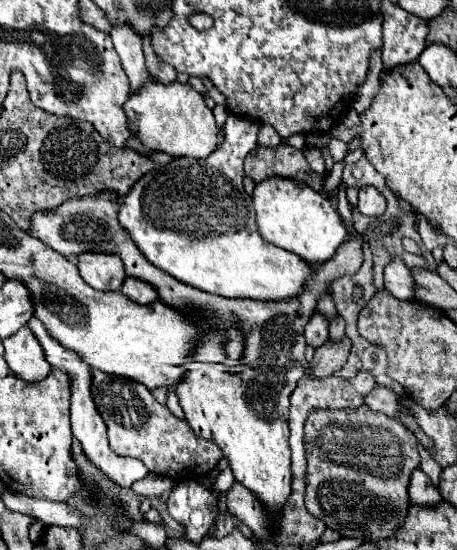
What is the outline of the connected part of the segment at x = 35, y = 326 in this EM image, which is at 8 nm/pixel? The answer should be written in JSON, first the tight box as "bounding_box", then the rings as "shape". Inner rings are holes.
{"bounding_box":[28,318,148,488],"shape":[[[32,318],[28,322],[30,330],[34,332],[34,336],[40,340],[44,352],[46,352],[46,360],[50,362],[50,366],[54,368],[60,368],[64,372],[70,374],[72,378],[72,406],[70,406],[70,418],[72,418],[72,432],[74,432],[74,438],[80,440],[86,456],[112,480],[116,482],[118,486],[122,488],[130,488],[136,480],[142,480],[146,474],[148,474],[148,468],[136,460],[136,458],[124,458],[124,456],[118,456],[116,452],[110,450],[108,446],[108,436],[106,436],[106,424],[102,420],[102,416],[98,416],[98,408],[94,404],[94,398],[92,398],[92,376],[90,376],[90,366],[86,366],[86,362],[70,348],[64,348],[62,344],[58,344],[58,340],[54,340],[52,336],[48,336],[46,332],[46,326],[42,324],[40,318]]]}

